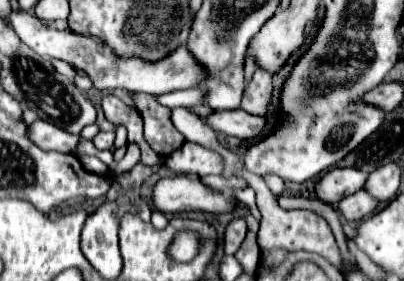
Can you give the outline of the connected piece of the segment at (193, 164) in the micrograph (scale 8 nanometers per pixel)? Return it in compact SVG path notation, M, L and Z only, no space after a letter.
M184 142L178 150L166 156L164 164L176 172L194 174L200 178L224 172L224 158L214 150L208 150L194 142Z

